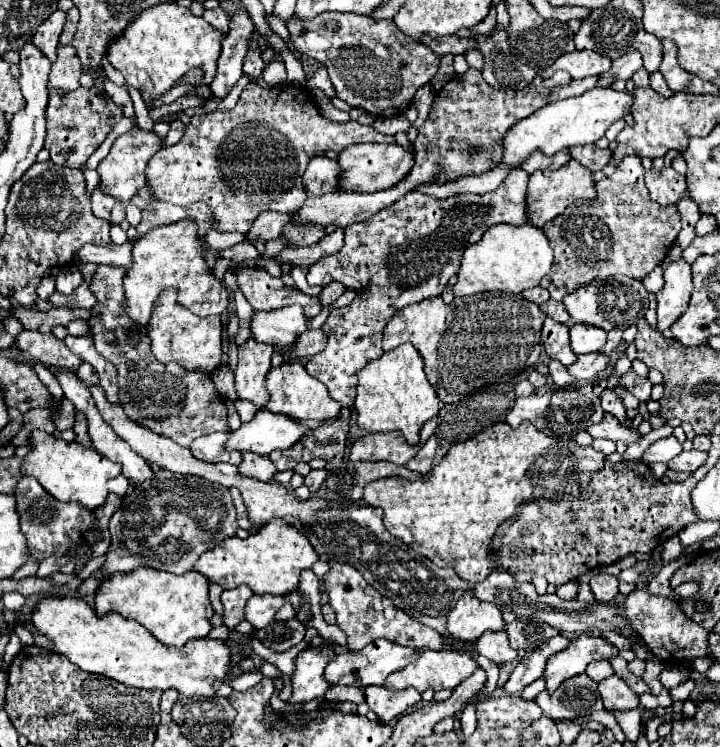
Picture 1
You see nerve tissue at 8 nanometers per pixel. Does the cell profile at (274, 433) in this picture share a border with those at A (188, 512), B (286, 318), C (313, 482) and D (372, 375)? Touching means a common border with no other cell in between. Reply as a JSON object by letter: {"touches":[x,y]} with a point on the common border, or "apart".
{"A":"apart","B":"apart","C":"apart","D":"apart"}

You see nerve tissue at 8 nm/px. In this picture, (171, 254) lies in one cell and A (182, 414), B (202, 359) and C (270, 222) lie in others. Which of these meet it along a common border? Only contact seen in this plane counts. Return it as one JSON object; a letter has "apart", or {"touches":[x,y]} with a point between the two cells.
{"A":{"touches":[124,304]},"B":{"touches":[180,304]},"C":"apart"}

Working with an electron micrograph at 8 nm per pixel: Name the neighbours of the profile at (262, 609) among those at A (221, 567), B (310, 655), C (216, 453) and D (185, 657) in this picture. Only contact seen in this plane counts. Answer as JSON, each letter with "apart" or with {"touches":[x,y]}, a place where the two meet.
{"A":{"touches":[269,594]},"B":"apart","C":"apart","D":"apart"}

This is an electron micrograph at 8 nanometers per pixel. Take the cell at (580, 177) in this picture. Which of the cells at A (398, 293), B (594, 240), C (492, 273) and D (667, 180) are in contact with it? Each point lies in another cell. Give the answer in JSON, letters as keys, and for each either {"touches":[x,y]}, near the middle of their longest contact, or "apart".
{"A":{"touches":[525,199]},"B":{"touches":[572,203]},"C":{"touches":[534,225]},"D":"apart"}

